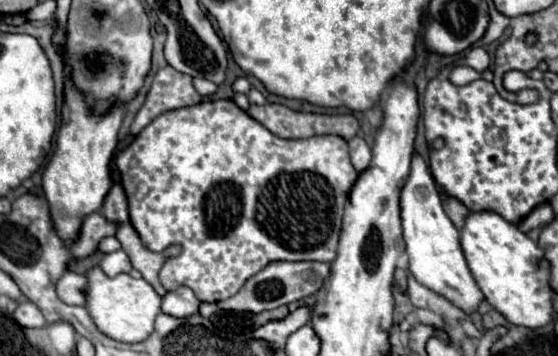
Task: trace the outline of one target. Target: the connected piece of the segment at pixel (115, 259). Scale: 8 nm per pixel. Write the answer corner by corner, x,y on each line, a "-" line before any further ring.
123,249
105,255
105,259
101,261
101,269
107,277
115,277
119,273
131,273
131,261
127,257
127,253

